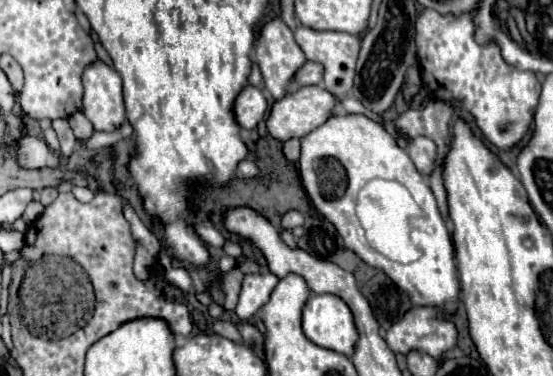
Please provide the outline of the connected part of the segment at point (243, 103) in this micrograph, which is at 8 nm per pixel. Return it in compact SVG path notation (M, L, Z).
M251 84L243 86L233 102L233 116L241 128L255 128L267 112L267 100L263 92Z

